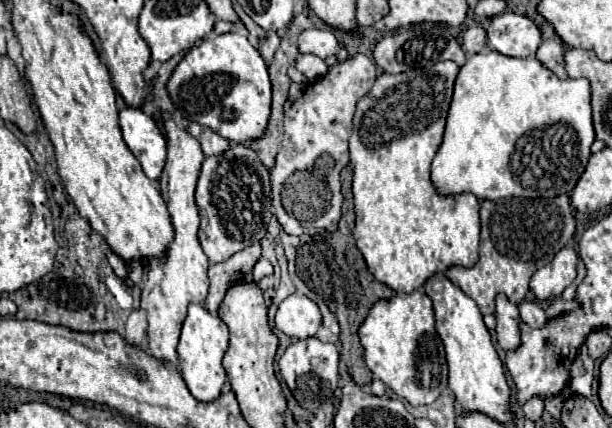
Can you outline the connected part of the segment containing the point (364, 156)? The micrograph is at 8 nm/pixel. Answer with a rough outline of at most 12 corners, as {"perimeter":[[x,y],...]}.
{"perimeter":[[457,72],[381,74],[349,138],[353,238],[409,294],[479,260],[429,178]]}

